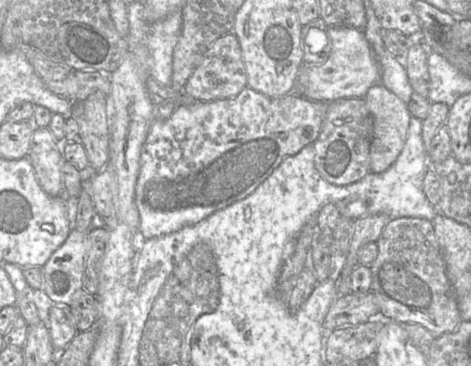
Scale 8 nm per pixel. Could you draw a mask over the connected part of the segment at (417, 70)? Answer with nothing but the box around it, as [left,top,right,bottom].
[399,43,430,97]

